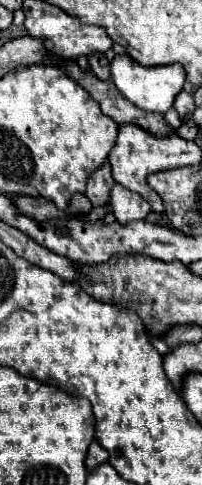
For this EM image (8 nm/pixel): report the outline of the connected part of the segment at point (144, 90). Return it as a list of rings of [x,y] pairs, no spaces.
[[[115,55],[111,61],[111,75],[115,87],[123,93],[123,97],[127,97],[143,111],[167,113],[173,107],[177,93],[185,87],[185,69],[181,65],[155,65],[155,69],[147,69],[137,61],[131,61],[127,55]]]

